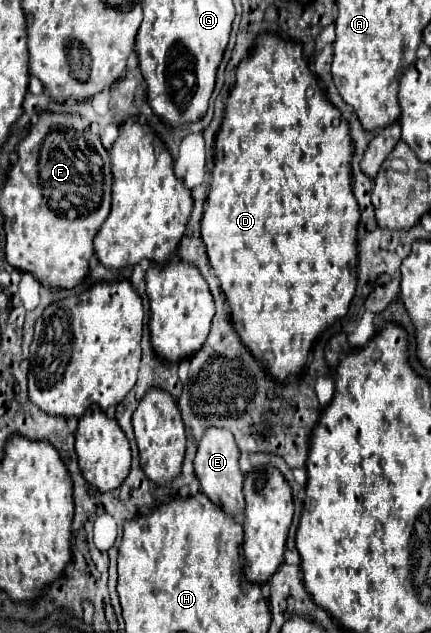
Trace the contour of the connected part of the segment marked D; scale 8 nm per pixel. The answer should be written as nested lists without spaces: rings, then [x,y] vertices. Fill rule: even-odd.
[[[260,34],[250,56],[238,64],[236,84],[232,86],[230,96],[226,100],[224,120],[216,136],[216,158],[214,158],[214,168],[212,168],[208,204],[202,216],[202,240],[206,244],[210,264],[218,280],[222,282],[222,290],[230,304],[232,324],[242,344],[268,368],[268,372],[278,382],[302,372],[314,338],[324,328],[328,328],[330,324],[334,324],[348,312],[350,300],[356,290],[356,262],[358,262],[356,260],[356,228],[358,228],[360,210],[352,194],[352,170],[350,170],[352,158],[354,158],[354,144],[350,138],[350,126],[342,118],[340,110],[332,102],[328,102],[326,94],[322,92],[322,86],[316,74],[310,70],[310,62],[304,56],[302,46],[298,46],[298,42],[282,40],[276,34]]]

